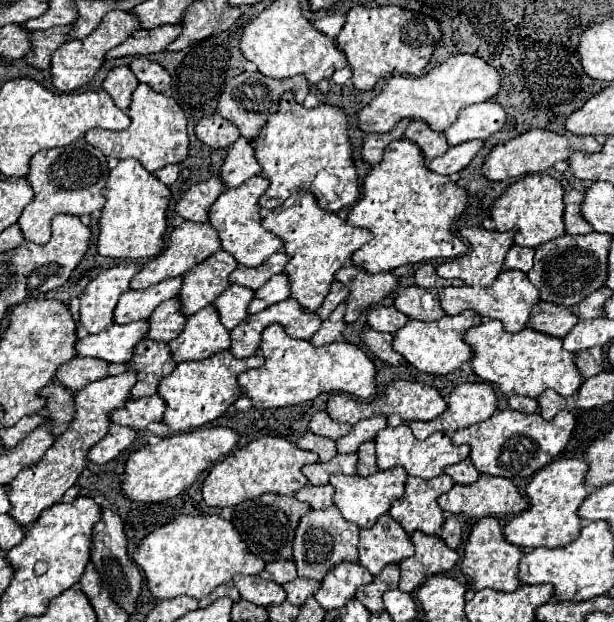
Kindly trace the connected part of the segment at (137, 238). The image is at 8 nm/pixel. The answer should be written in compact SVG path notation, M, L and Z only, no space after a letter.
M122 159L112 171L104 187L106 205L100 217L98 253L118 259L150 259L164 247L166 211L172 199L168 185L148 173L138 161Z

